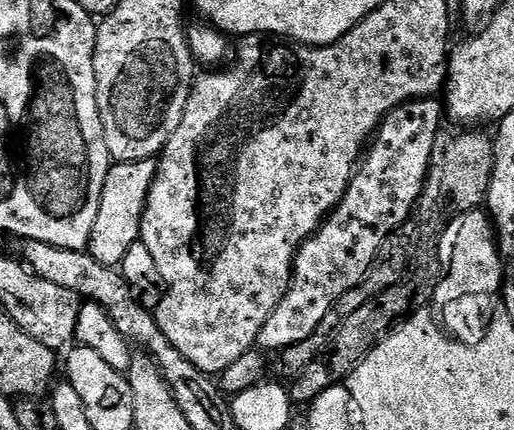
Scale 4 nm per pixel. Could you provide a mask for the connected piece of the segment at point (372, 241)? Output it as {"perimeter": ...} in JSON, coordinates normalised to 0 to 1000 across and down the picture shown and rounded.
{"perimeter":[[[848,228],[792,233],[757,260],[695,388],[673,451],[638,495],[609,549],[586,567],[568,609],[568,656],[560,681],[541,702],[533,730],[510,758],[504,807],[551,814],[599,791],[619,767],[619,749],[689,665],[708,649],[735,572],[761,540],[788,519],[786,509],[815,477],[833,419],[837,367],[868,260]]]}

